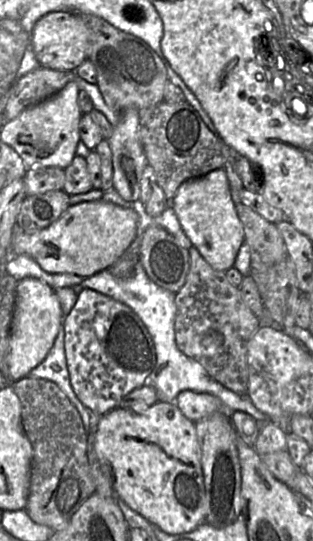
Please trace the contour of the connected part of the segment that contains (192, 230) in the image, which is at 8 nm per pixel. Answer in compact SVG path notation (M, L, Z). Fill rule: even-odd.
M217 169L185 181L170 200L170 205L185 235L205 261L218 271L225 272L232 268L244 243L244 230L231 198L226 172Z

